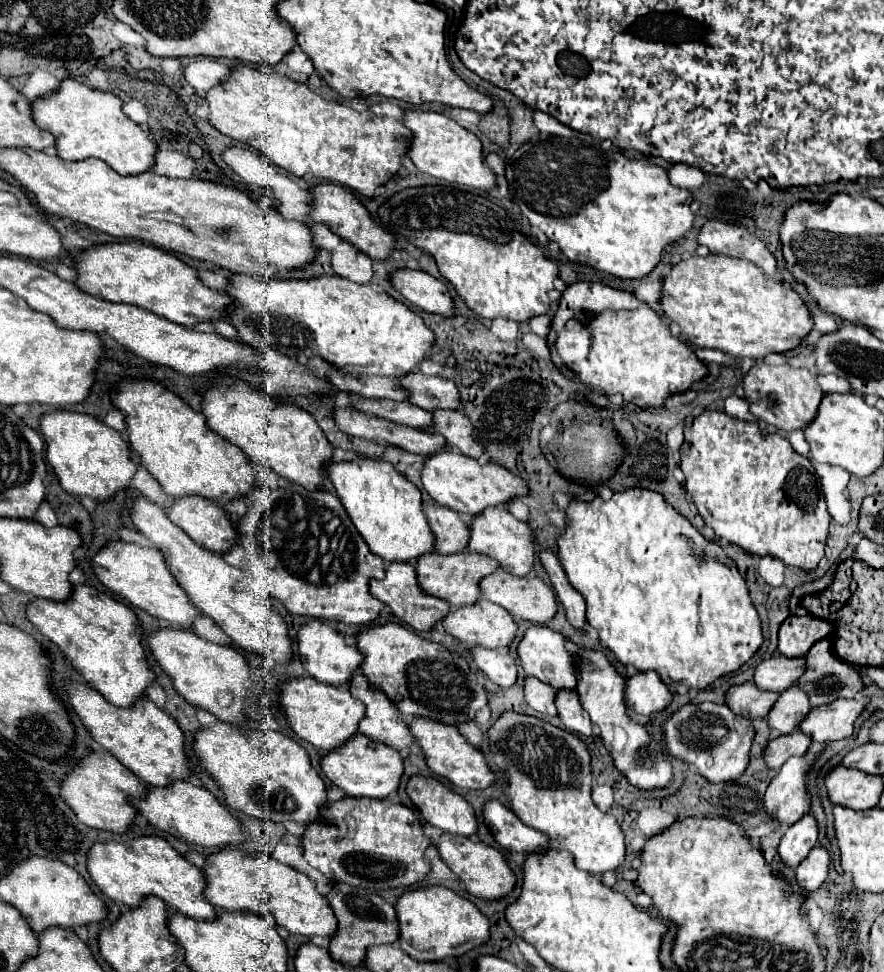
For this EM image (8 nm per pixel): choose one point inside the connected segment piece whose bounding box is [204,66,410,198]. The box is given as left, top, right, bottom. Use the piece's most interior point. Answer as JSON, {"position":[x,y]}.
{"position":[292,127]}

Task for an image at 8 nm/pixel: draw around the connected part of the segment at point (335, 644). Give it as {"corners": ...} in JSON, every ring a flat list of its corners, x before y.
{"corners":[[310,618,306,624,302,624,298,628,298,634,296,634,296,640,298,640,298,656,300,656,300,662,304,666,304,670,318,682,324,682,324,684,342,684,342,682,348,682,352,672,360,666,362,662,362,654,358,652,356,646,348,646,342,638,342,634,338,634,332,626,324,624,322,620,314,620]]}

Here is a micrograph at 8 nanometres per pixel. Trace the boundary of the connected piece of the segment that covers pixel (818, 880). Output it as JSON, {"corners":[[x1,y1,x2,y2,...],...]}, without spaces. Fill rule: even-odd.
{"corners":[[814,846,812,852,796,868,796,882,800,888,814,892,818,890,828,876,828,852,822,846]]}

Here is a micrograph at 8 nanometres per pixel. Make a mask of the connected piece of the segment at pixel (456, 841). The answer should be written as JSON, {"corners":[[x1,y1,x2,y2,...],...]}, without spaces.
{"corners":[[442,834,436,842,436,850,442,858,442,862,466,884,466,890,472,896,478,898,486,898,486,900,494,900,494,898,502,898,506,894,512,892,516,878,512,874,512,870,508,868,504,856,492,848,486,846,482,842,472,842,466,836,456,836,456,834]]}

